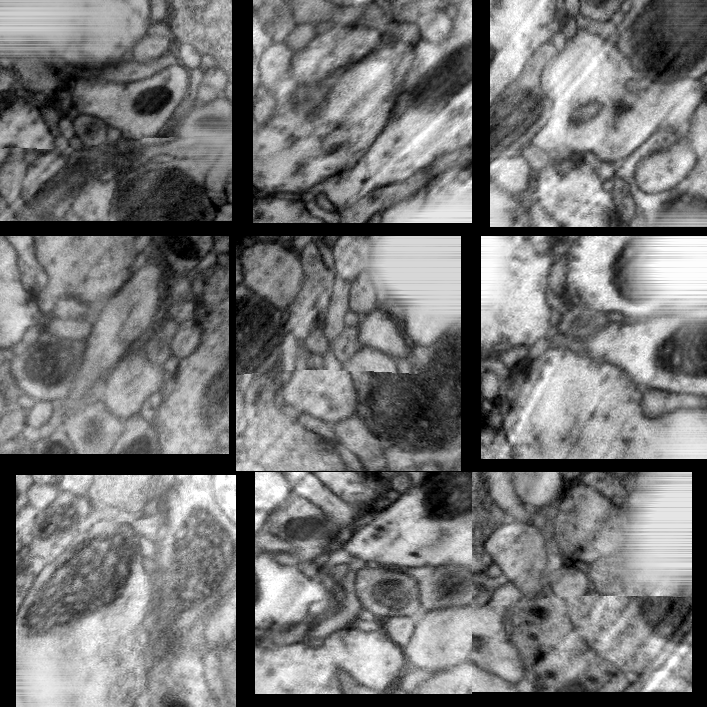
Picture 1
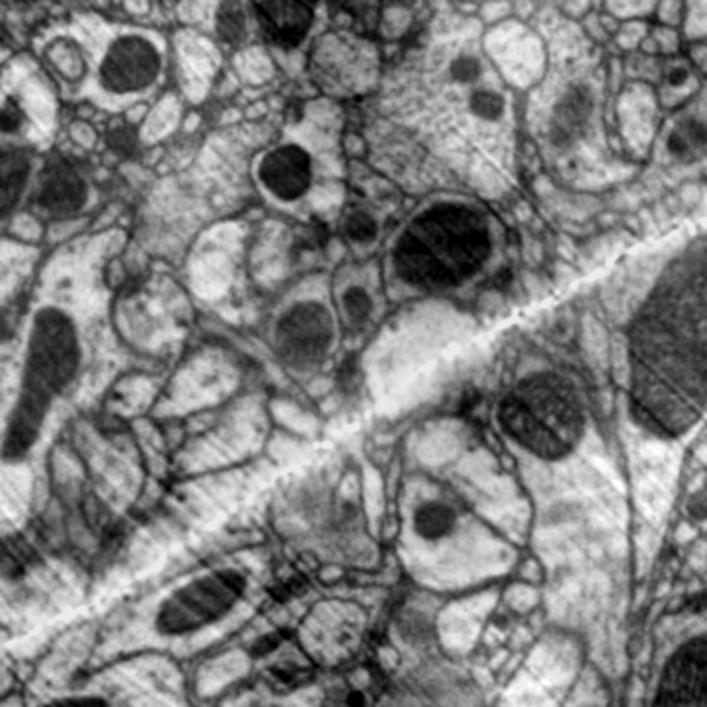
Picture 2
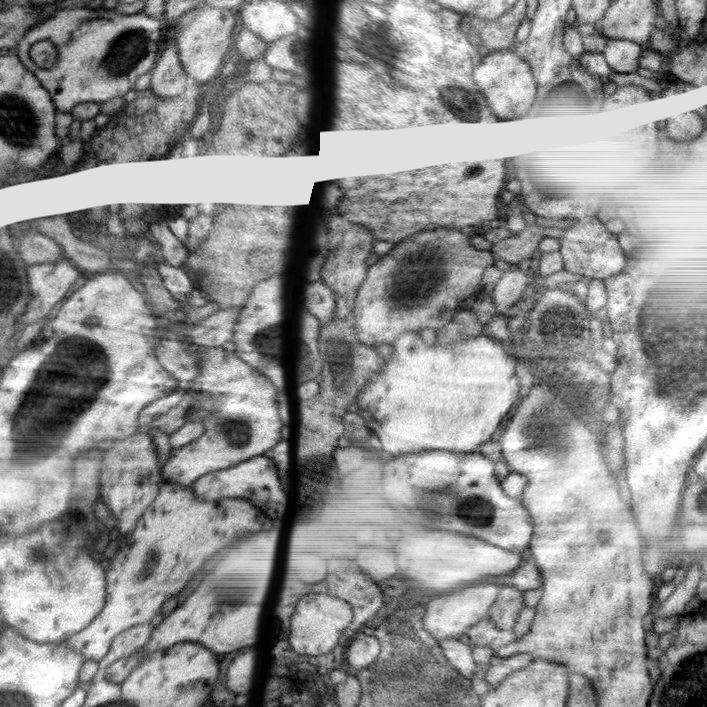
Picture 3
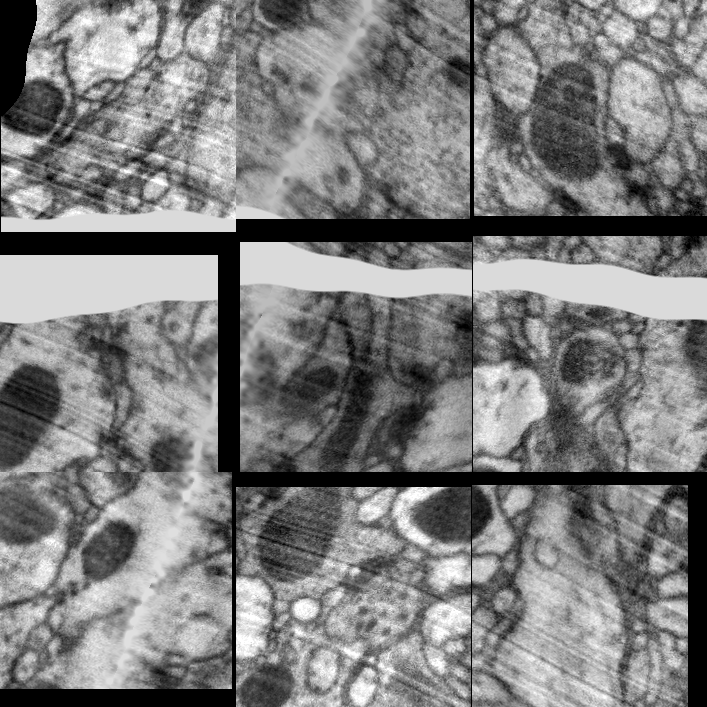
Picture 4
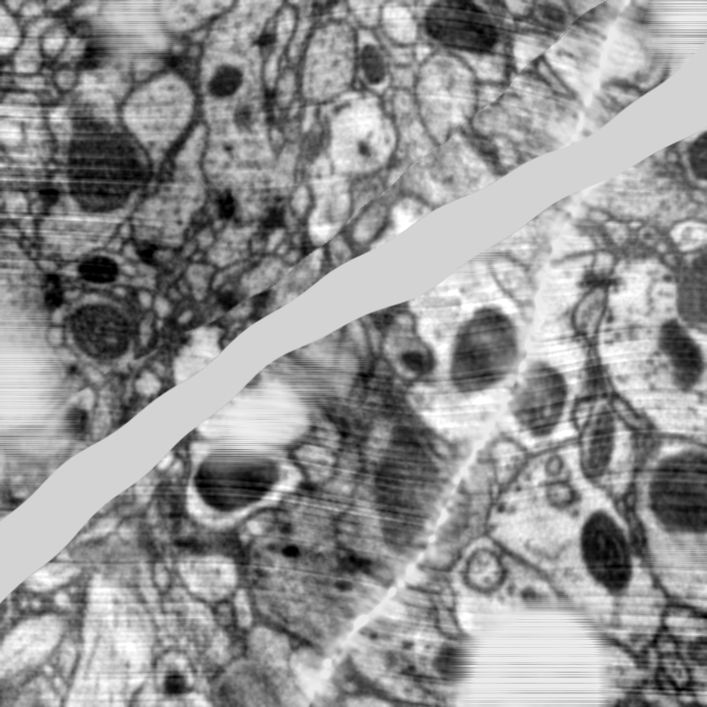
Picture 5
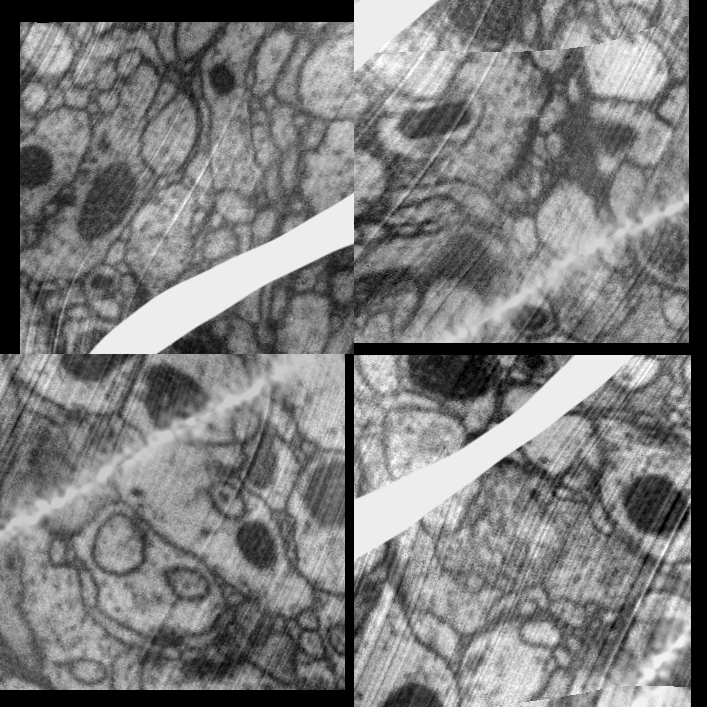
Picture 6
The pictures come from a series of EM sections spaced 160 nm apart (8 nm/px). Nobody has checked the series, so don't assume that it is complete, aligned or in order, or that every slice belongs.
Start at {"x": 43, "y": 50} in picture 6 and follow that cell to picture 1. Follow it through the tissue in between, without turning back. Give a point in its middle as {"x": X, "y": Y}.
{"x": 352, "y": 253}

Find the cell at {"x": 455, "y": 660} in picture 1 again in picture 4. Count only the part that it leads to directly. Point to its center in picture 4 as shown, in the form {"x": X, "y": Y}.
{"x": 458, "y": 616}

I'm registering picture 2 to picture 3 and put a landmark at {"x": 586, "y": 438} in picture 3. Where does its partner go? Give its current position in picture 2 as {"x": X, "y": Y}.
{"x": 581, "y": 439}

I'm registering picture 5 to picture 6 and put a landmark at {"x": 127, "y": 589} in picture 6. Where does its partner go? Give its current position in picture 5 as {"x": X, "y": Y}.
{"x": 490, "y": 612}

